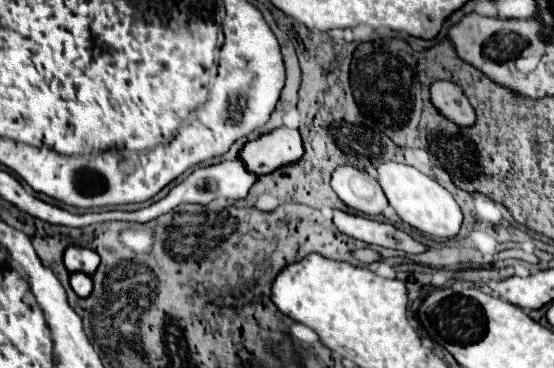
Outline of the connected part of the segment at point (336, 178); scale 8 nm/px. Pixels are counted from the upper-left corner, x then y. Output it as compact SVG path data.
M351 166L337 168L331 178L331 188L349 208L355 208L363 214L381 214L389 206L383 188L365 170Z

